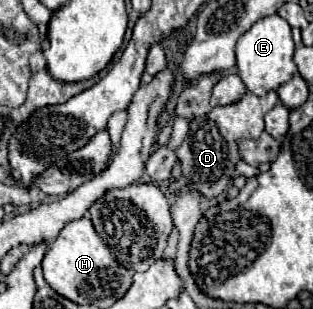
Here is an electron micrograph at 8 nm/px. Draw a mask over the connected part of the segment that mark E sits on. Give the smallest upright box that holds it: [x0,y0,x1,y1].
[237,16,297,96]

